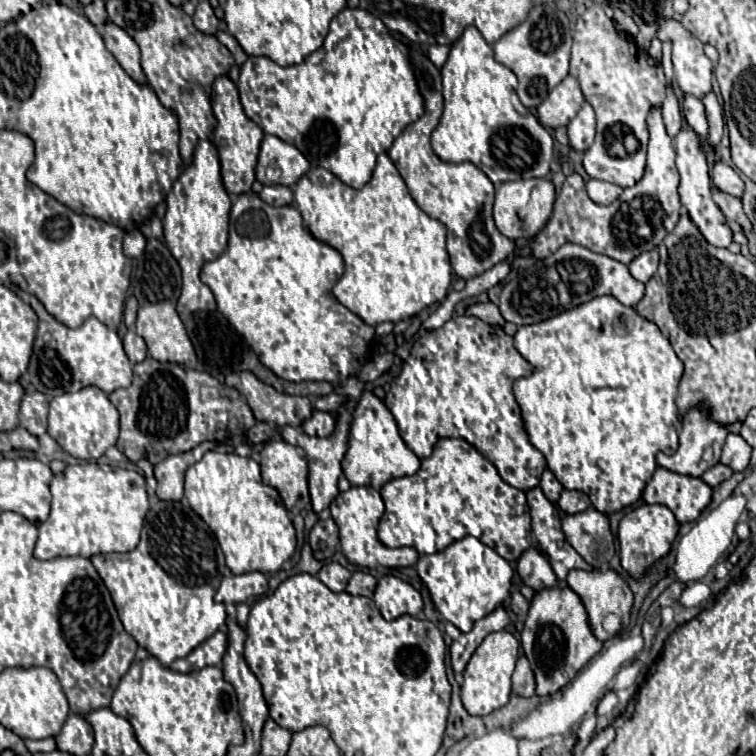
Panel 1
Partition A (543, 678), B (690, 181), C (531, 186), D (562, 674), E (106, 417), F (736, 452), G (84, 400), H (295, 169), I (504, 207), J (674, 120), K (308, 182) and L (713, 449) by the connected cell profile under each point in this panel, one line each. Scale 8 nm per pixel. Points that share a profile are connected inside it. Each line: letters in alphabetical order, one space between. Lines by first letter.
A D
B
C I
E G
F
H
J
K
L

